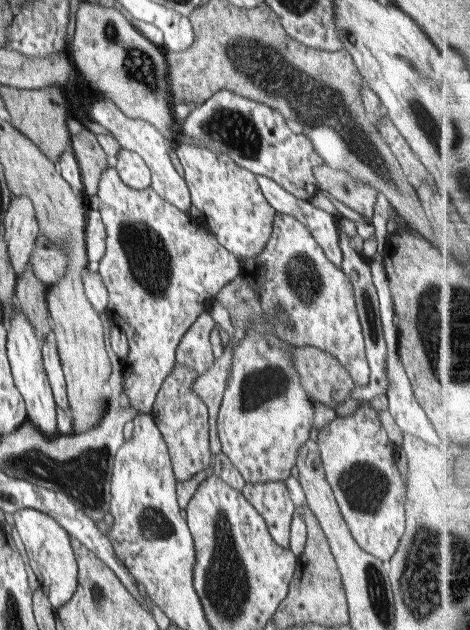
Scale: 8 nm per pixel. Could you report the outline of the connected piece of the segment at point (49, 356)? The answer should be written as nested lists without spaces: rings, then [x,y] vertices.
[[[50,334],[48,338],[44,340],[45,342],[42,344],[41,353],[55,404],[64,411],[71,411],[67,400],[65,376],[61,368],[60,356],[55,346],[54,338],[52,338],[52,334]]]

